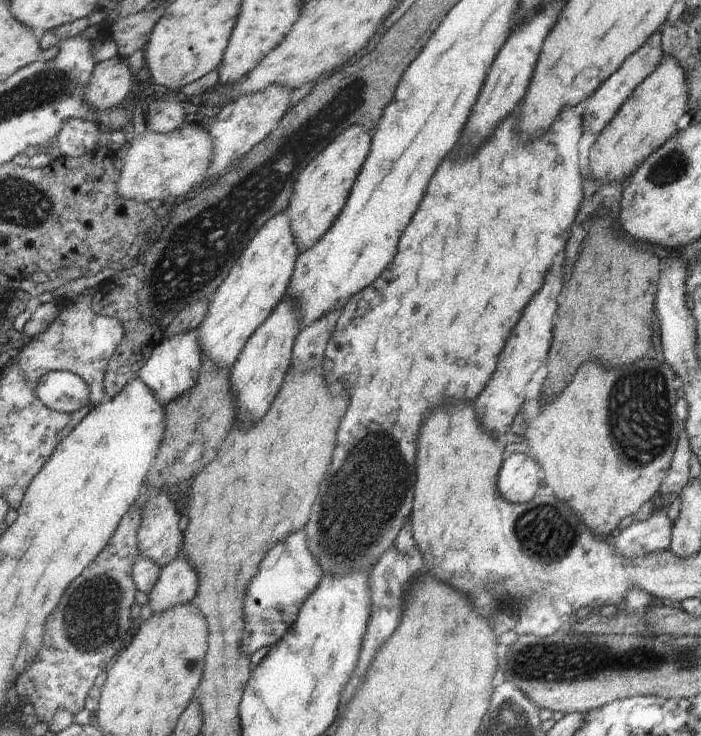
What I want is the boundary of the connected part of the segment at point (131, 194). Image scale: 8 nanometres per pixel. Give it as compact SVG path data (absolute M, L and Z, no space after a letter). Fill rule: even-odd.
M186 123L179 129L169 133L156 133L146 129L142 134L137 134L130 144L124 148L125 155L122 157L124 165L122 166L121 178L119 181L119 191L123 198L129 200L163 200L168 196L179 198L189 194L195 186L199 186L205 180L208 180L209 170L213 166L213 156L216 153L216 143L213 136L207 130L200 126Z

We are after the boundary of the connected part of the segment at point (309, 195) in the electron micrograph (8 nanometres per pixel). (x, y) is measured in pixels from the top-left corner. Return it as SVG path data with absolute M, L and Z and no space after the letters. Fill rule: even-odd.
M351 126L349 130L345 130L340 137L327 145L301 173L287 210L300 254L313 248L340 217L345 205L348 204L357 176L371 152L373 141L373 131L365 130L364 126Z

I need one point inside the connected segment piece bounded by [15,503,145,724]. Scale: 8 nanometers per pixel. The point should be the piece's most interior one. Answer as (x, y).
(91, 627)

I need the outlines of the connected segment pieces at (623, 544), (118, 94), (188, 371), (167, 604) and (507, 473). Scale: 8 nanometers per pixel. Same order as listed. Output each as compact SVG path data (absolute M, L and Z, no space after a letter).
M653 509L649 518L633 521L626 528L616 530L609 540L621 558L639 558L643 554L668 548L672 524L666 509Z
M117 55L97 63L84 98L88 100L89 106L93 106L93 110L111 110L131 96L136 82L137 74L132 74L127 60Z
M199 329L187 330L183 334L177 334L177 336L172 336L169 340L164 338L161 344L153 350L149 362L141 369L140 378L143 382L149 386L149 390L156 394L157 400L167 406L173 401L177 401L184 395L187 395L192 388L195 388L200 381L201 367L203 366L203 352L201 350L200 334Z
M183 553L161 569L159 582L148 596L152 612L169 612L197 598L200 574Z
M531 453L507 455L500 472L501 496L517 504L531 502L544 480L545 470Z

